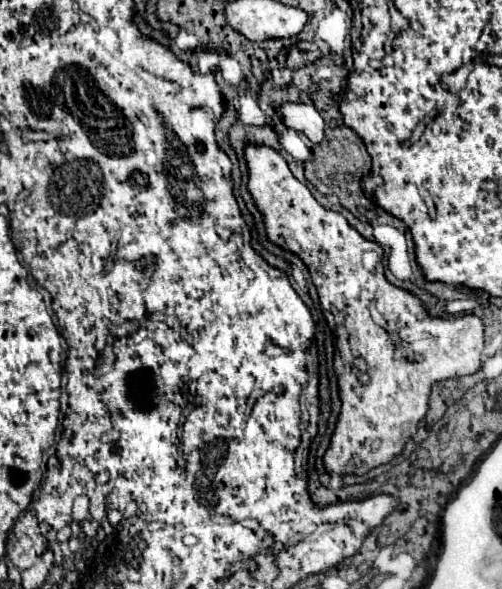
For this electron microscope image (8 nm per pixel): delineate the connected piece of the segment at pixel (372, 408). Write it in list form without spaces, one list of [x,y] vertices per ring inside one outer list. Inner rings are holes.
[[[248,143],[244,147],[244,159],[248,163],[248,191],[262,213],[268,241],[304,261],[320,295],[320,307],[328,327],[344,327],[352,357],[368,365],[370,385],[350,385],[338,391],[342,409],[330,447],[324,453],[324,469],[328,473],[364,475],[400,455],[408,439],[416,433],[422,417],[426,417],[430,391],[436,383],[474,375],[480,369],[484,349],[482,321],[476,315],[458,319],[428,317],[412,293],[386,281],[382,265],[376,265],[374,271],[364,269],[362,253],[382,253],[382,247],[364,239],[340,213],[324,209],[310,189],[290,173],[288,163],[278,151]],[[400,345],[406,353],[414,355],[414,365],[400,361],[402,369],[398,379],[398,369],[392,373],[390,367],[396,363]]]

